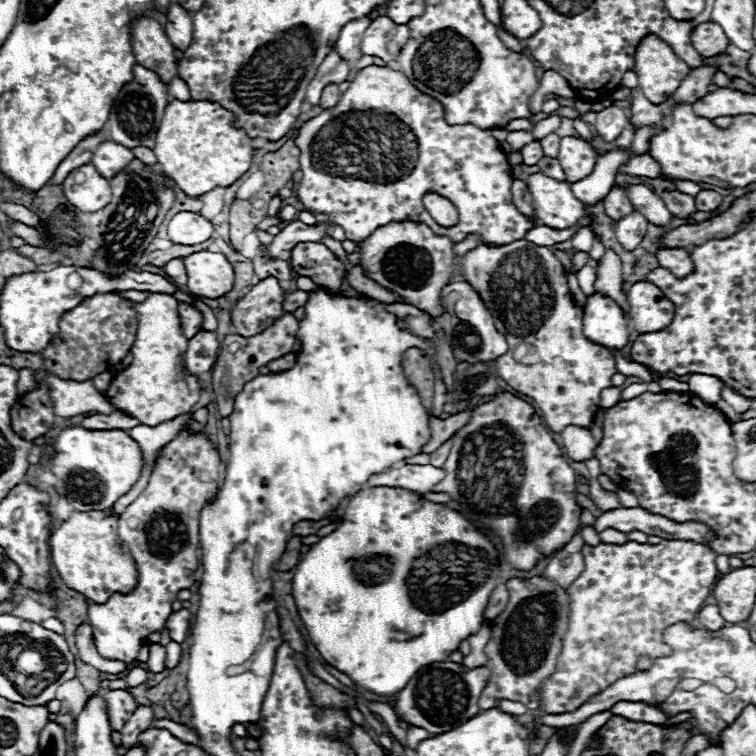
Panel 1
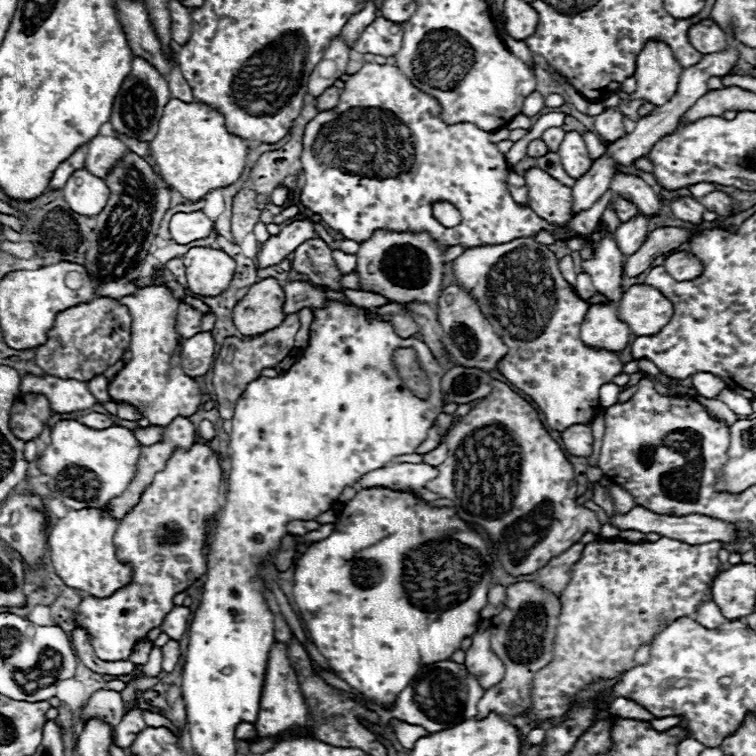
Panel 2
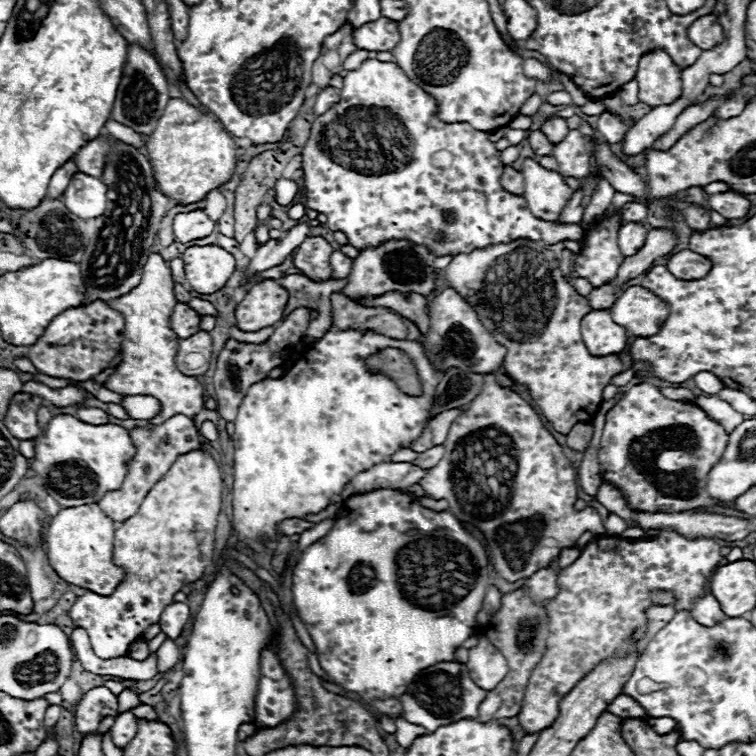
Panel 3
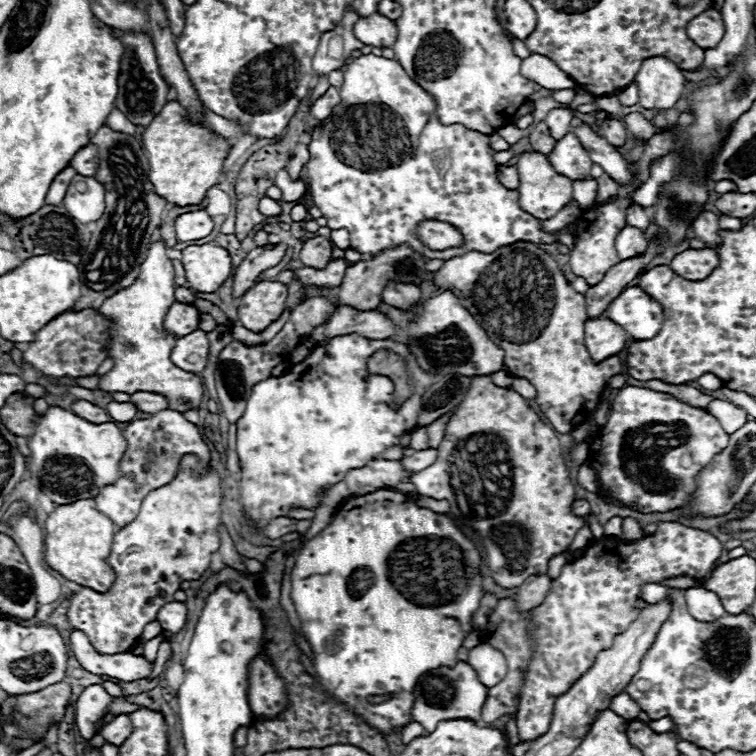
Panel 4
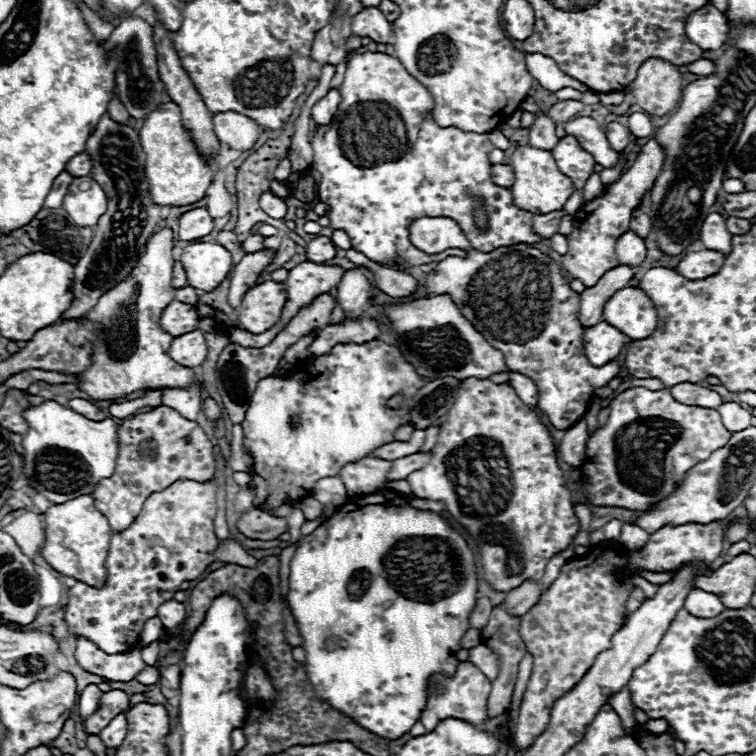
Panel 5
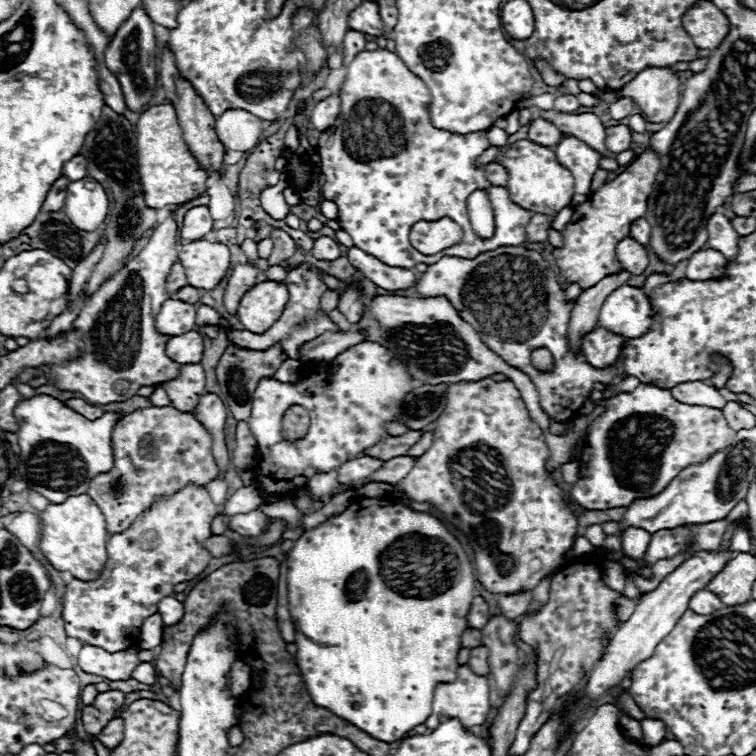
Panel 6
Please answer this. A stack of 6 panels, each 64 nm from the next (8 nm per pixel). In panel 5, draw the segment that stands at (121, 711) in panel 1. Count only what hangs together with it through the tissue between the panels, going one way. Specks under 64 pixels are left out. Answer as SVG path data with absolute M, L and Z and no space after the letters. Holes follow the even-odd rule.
M88 684L88 686L82 690L82 694L80 694L80 698L78 698L78 714L80 714L82 722L84 722L86 718L90 718L90 716L98 710L102 694L104 694L104 692L102 692L96 684Z

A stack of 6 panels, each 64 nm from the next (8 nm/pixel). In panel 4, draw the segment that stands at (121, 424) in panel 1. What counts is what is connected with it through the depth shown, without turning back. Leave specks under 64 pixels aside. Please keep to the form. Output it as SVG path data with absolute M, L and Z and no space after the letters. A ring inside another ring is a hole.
M76 400L76 402L72 404L72 412L74 412L76 416L92 422L92 424L102 424L102 422L112 420L104 408L94 406L94 404L86 402L86 400Z

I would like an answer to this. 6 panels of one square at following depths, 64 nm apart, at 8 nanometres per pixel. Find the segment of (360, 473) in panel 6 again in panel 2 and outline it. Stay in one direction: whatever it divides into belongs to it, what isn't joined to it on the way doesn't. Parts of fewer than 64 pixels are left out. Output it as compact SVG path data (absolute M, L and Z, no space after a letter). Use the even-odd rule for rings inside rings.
M396 464L374 470L360 480L362 488L384 487L392 490L420 490L426 482L434 480L438 470L428 464Z

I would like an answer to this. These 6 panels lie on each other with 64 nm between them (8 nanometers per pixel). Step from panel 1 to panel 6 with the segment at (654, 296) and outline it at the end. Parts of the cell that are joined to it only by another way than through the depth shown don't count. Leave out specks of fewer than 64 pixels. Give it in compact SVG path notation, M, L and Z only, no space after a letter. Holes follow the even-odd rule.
M620 286L604 300L598 324L624 338L640 338L650 330L652 318L654 310L644 290Z

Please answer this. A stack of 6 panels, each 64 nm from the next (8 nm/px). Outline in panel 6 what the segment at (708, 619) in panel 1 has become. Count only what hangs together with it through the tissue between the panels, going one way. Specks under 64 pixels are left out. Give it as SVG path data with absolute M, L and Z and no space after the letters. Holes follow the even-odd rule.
M698 590L692 598L690 598L690 604L688 604L690 610L694 610L696 614L702 614L702 616L708 616L708 614L714 614L716 610L724 608L722 600L710 592L710 590Z

